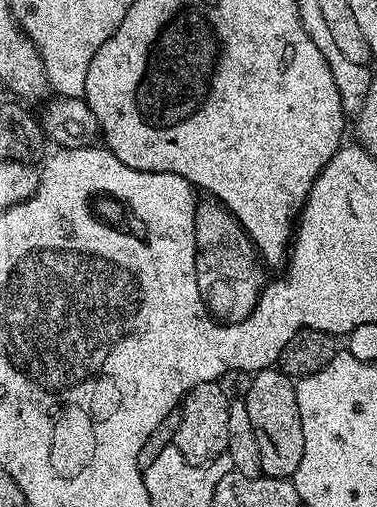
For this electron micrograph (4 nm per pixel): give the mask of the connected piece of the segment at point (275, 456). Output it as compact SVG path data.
M262 368L252 373L249 389L243 393L247 406L247 418L251 418L251 430L255 430L255 438L259 442L259 462L264 475L275 478L292 478L295 470L299 470L299 462L303 462L303 422L299 422L299 402L294 377L288 376L280 368Z

